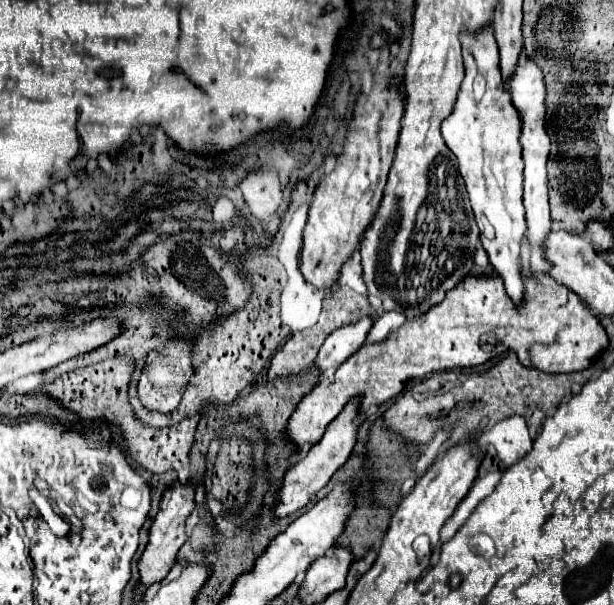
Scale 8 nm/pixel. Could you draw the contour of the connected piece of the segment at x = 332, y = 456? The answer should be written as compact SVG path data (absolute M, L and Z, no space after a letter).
M349 404L349 408L345 408L345 412L341 412L341 416L337 420L333 420L333 424L329 424L323 438L307 452L307 456L285 472L283 484L277 490L273 518L285 518L285 516L301 510L303 506L307 506L309 498L331 480L335 470L339 470L347 462L347 458L353 450L353 444L355 444L355 434L357 434L357 426L353 422L355 416L357 416L357 408L353 408L353 404Z

